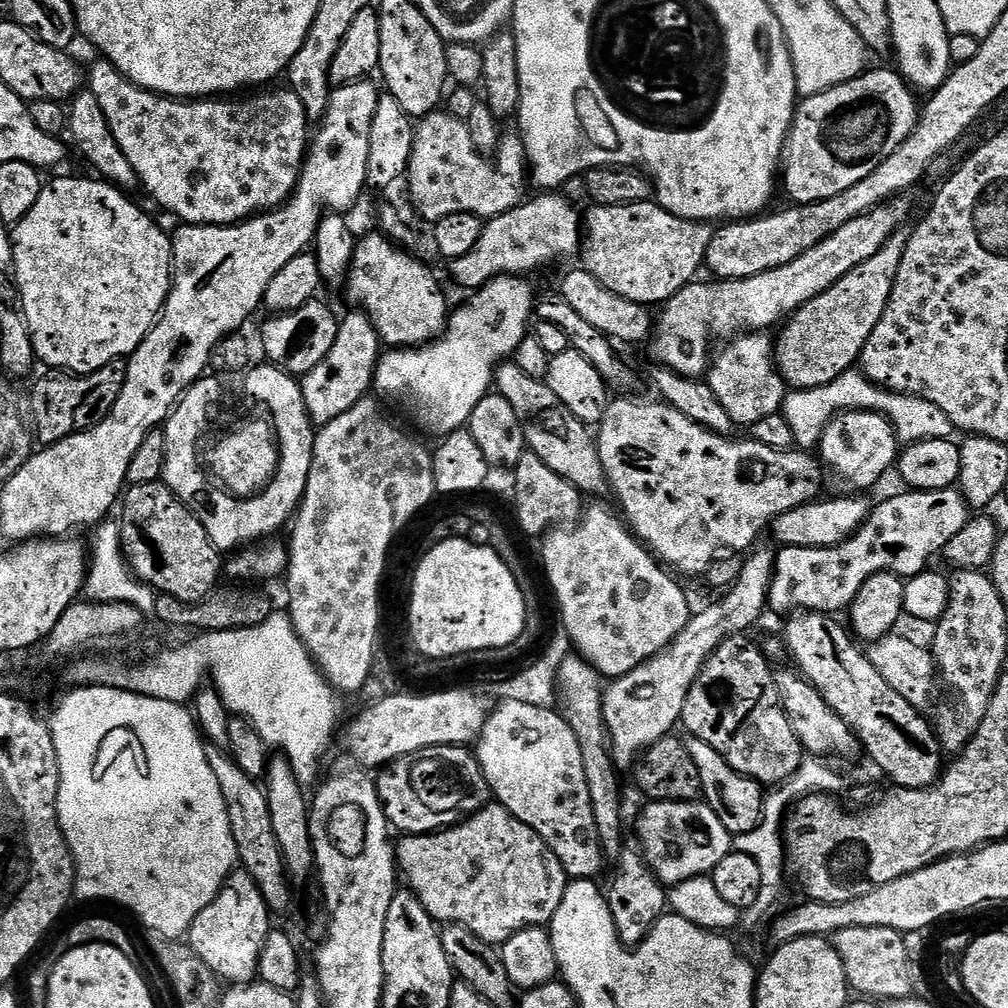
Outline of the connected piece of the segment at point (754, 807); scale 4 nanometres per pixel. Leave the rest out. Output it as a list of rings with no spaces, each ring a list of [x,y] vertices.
[[[688,736],[686,743],[690,750],[690,758],[694,758],[698,766],[698,775],[702,778],[703,803],[708,804],[710,810],[718,814],[718,818],[722,818],[722,826],[726,826],[726,830],[731,832],[733,837],[741,836],[757,828],[764,813],[766,795],[760,783],[748,776],[738,774],[738,770],[731,768],[726,758],[722,758],[722,754],[714,750],[714,746],[693,736]]]

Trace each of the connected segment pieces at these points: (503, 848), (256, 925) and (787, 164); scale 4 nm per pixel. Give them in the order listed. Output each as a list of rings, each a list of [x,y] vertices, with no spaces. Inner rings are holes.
[[[489,802],[482,810],[473,812],[471,816],[450,828],[438,832],[427,832],[425,836],[401,835],[395,845],[395,850],[396,863],[402,873],[403,883],[411,888],[412,893],[418,898],[418,902],[422,902],[422,906],[426,906],[426,910],[431,914],[433,920],[441,925],[461,924],[466,926],[466,930],[474,930],[474,934],[478,934],[478,938],[482,938],[493,946],[502,946],[511,936],[518,934],[523,928],[539,928],[551,925],[554,914],[562,902],[562,894],[566,894],[570,883],[570,877],[564,872],[562,862],[550,850],[550,846],[546,846],[546,842],[542,842],[542,838],[538,838],[538,834],[534,834],[534,830],[530,830],[530,826],[526,826],[526,822],[518,822],[518,818],[514,818],[514,814],[510,814],[501,804],[495,802]]]
[[[236,870],[220,887],[214,902],[194,918],[186,933],[186,943],[221,981],[229,980],[227,983],[232,986],[251,984],[257,979],[258,958],[270,931],[268,916],[270,909],[252,875]]]
[[[876,68],[873,72],[865,70],[850,82],[834,86],[822,94],[803,97],[797,103],[782,157],[782,188],[788,191],[793,205],[834,198],[834,194],[842,194],[842,190],[850,190],[850,186],[858,186],[862,178],[874,174],[874,170],[878,170],[878,166],[882,166],[882,162],[910,138],[920,120],[921,105],[916,104],[917,93],[912,85],[899,71],[889,68]]]

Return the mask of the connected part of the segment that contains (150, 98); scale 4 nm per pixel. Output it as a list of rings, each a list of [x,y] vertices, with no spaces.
[[[103,58],[97,61],[92,68],[90,91],[98,98],[102,114],[106,114],[106,122],[110,122],[118,146],[122,146],[122,154],[126,154],[130,166],[134,166],[142,188],[144,184],[145,190],[180,222],[188,226],[238,224],[261,212],[279,208],[295,192],[310,144],[310,121],[302,102],[298,102],[298,94],[281,86],[273,92],[260,90],[239,98],[159,96],[130,82],[110,61]]]

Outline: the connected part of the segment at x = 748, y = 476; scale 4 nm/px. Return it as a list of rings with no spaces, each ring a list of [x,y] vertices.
[[[616,398],[609,403],[608,409],[604,411],[604,419],[598,425],[596,449],[600,451],[602,466],[608,475],[611,491],[614,496],[616,492],[617,498],[620,499],[621,509],[619,508],[619,511],[622,513],[627,527],[632,535],[656,557],[657,561],[663,562],[669,569],[677,568],[678,571],[685,572],[688,576],[703,577],[715,560],[721,559],[725,554],[747,553],[757,543],[755,540],[759,538],[763,528],[765,531],[772,521],[777,520],[782,514],[786,514],[803,504],[811,504],[821,495],[820,487],[824,484],[826,472],[821,461],[811,451],[789,450],[779,452],[770,446],[762,446],[758,441],[751,438],[736,440],[737,438],[732,436],[720,436],[717,432],[712,432],[709,428],[704,428],[698,422],[694,422],[677,408],[671,408],[669,404],[663,402],[647,404],[644,400],[636,399],[640,398]]]

